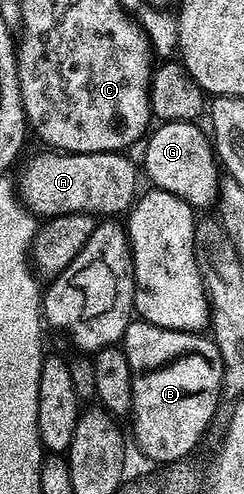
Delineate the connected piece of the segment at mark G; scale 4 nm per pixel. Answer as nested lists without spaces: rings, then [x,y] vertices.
[[[169,120],[160,123],[146,137],[145,145],[147,149],[143,152],[143,164],[141,160],[141,168],[152,181],[150,182],[154,187],[165,190],[169,194],[177,194],[177,198],[181,198],[185,203],[190,204],[196,210],[202,210],[216,203],[219,198],[219,182],[221,177],[221,164],[217,159],[215,149],[213,147],[213,140],[206,131],[199,129],[198,123],[190,120]]]

